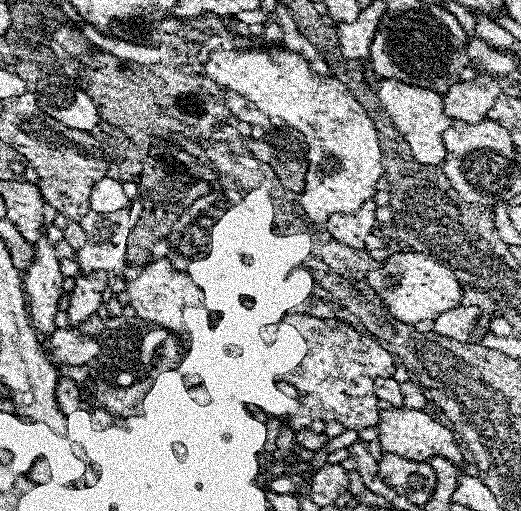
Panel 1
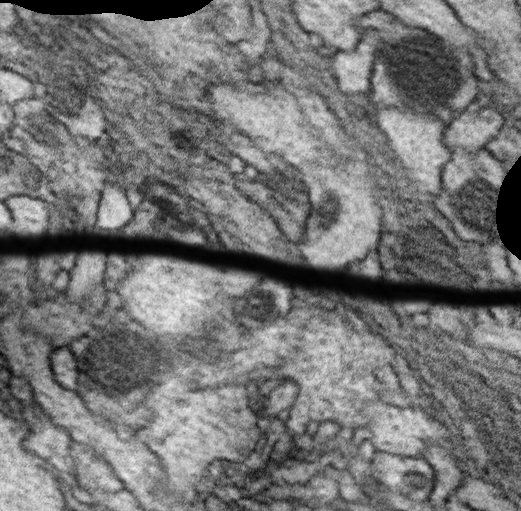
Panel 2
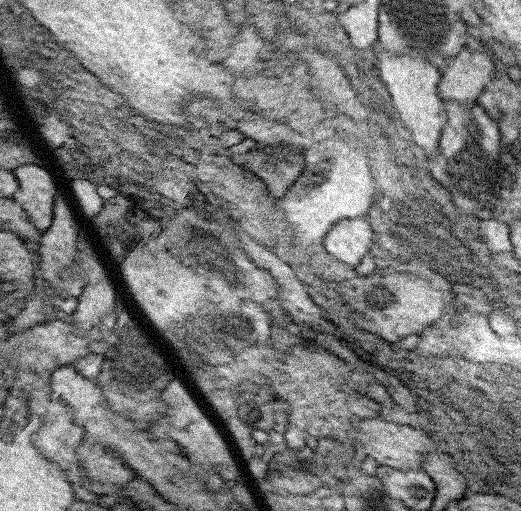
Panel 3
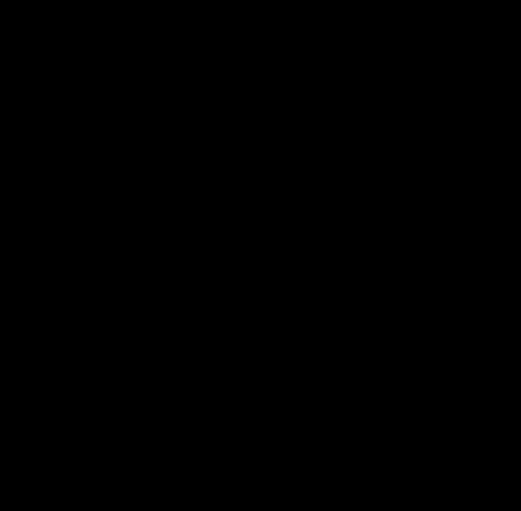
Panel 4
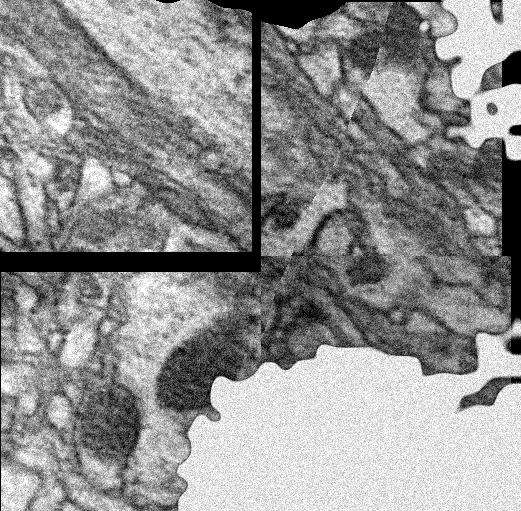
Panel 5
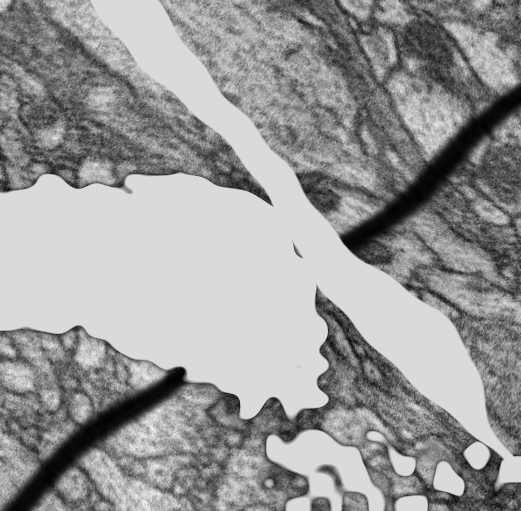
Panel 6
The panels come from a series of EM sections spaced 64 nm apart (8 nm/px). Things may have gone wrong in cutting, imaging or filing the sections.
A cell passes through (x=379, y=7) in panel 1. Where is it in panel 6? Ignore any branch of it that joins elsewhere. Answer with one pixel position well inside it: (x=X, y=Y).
(x=382, y=50)

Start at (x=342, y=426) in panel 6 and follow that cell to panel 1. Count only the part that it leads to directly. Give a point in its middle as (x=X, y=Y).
(x=411, y=433)

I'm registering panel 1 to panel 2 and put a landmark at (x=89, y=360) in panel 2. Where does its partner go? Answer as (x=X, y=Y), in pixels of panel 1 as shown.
(x=89, y=389)

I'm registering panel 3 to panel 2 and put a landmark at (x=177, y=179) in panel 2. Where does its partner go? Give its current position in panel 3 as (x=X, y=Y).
(x=149, y=179)

